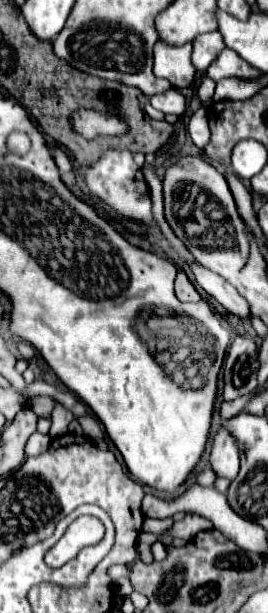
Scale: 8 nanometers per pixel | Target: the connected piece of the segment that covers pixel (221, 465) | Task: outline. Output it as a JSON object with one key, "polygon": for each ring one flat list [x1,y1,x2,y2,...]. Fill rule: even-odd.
{"polygon":[[220,428,218,434,214,436,210,464,212,464,212,470,216,472,216,476,224,476,230,480,236,478,238,468,240,468,240,444,230,434,230,430]]}

